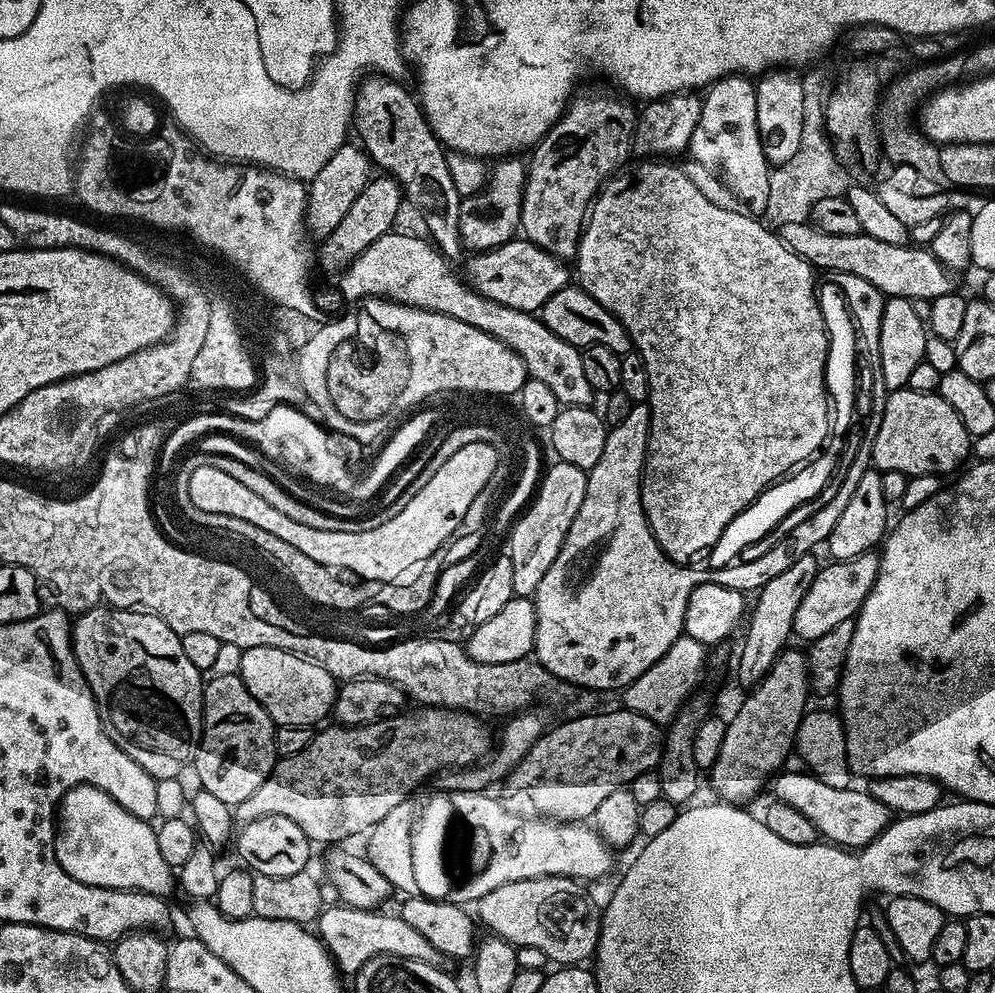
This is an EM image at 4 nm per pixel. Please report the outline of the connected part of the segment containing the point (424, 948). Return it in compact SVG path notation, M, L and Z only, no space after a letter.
M341 902L336 906L337 908L325 907L321 912L318 935L341 973L355 974L367 960L375 956L414 958L418 962L437 966L445 963L445 956L430 946L430 942L426 942L426 938L422 938L422 934L418 934L418 930L414 930L414 926L410 926L410 922L398 914L387 916L384 910L349 908Z

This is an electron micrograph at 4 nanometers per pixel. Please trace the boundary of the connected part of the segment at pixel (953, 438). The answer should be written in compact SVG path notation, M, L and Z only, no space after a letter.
M910 387L899 388L897 392L888 392L886 398L888 401L884 404L884 409L879 409L878 414L882 418L882 426L878 426L878 438L874 438L872 443L872 462L871 467L875 471L883 474L886 472L897 472L898 474L906 474L909 478L913 476L938 476L947 477L947 472L952 472L967 456L970 456L970 437L966 426L962 426L962 418L958 418L958 413L950 407L950 402L943 400L936 392L915 392Z

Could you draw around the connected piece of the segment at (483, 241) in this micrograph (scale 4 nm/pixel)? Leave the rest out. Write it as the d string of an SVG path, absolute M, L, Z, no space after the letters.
M516 156L499 159L489 171L484 188L465 197L459 208L460 241L467 251L482 253L517 237L521 220L521 194L524 193L527 167Z

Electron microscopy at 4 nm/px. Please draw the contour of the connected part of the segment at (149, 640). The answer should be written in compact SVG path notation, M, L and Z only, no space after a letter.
M97 606L79 613L71 625L71 630L72 653L76 655L76 661L82 670L84 680L88 683L88 689L92 692L100 721L104 727L104 733L111 738L114 746L118 746L123 752L130 754L130 758L134 758L134 762L138 762L138 766L142 766L142 770L149 772L155 780L183 777L184 767L187 764L189 767L195 761L196 752L200 749L200 735L204 725L204 684L202 683L202 673L186 659L186 653L182 651L180 635L174 630L170 630L170 626L166 626L166 622L162 622L162 618L158 618L152 612L111 606Z

